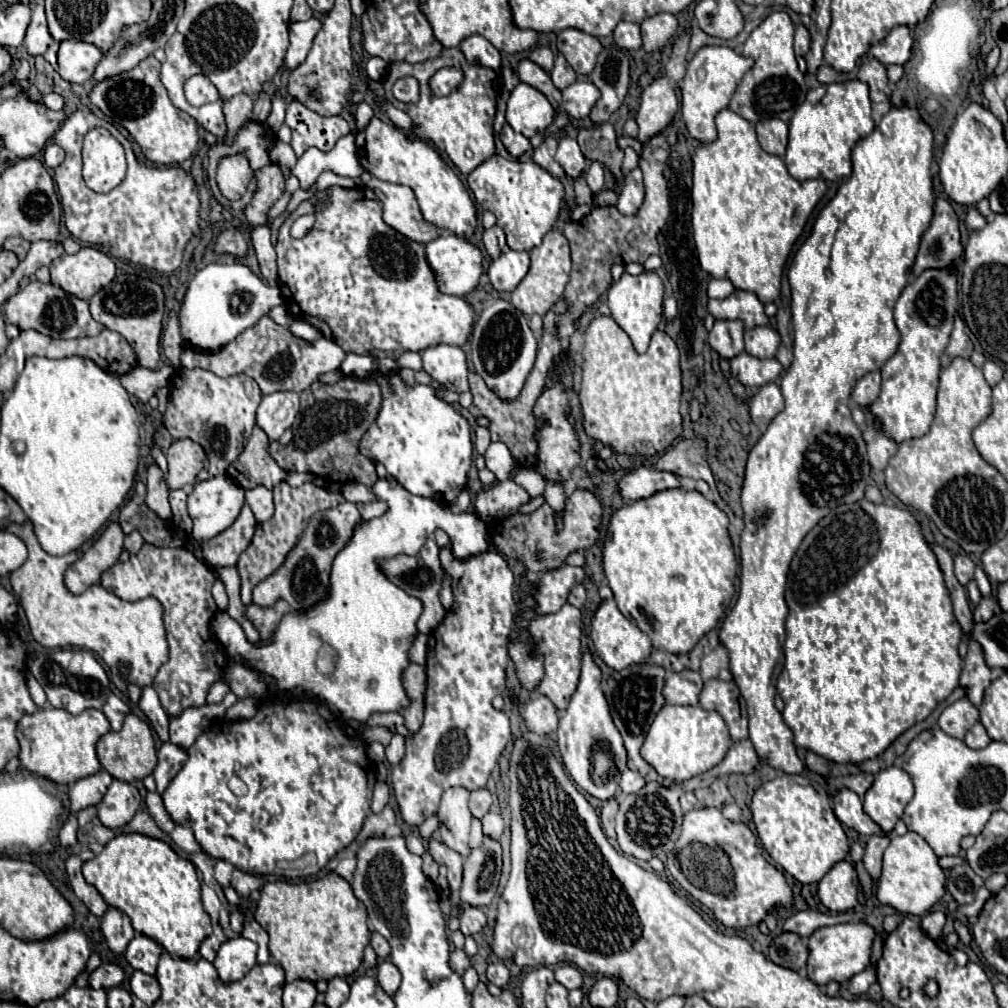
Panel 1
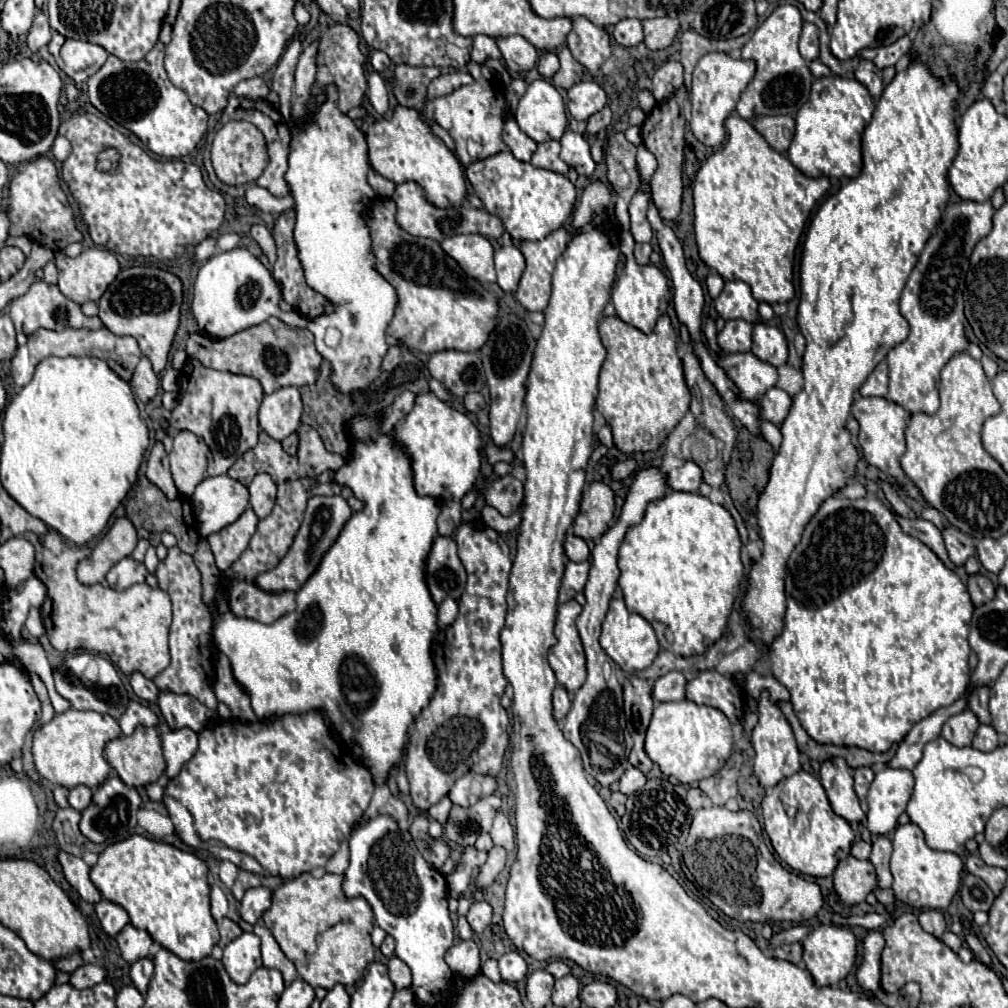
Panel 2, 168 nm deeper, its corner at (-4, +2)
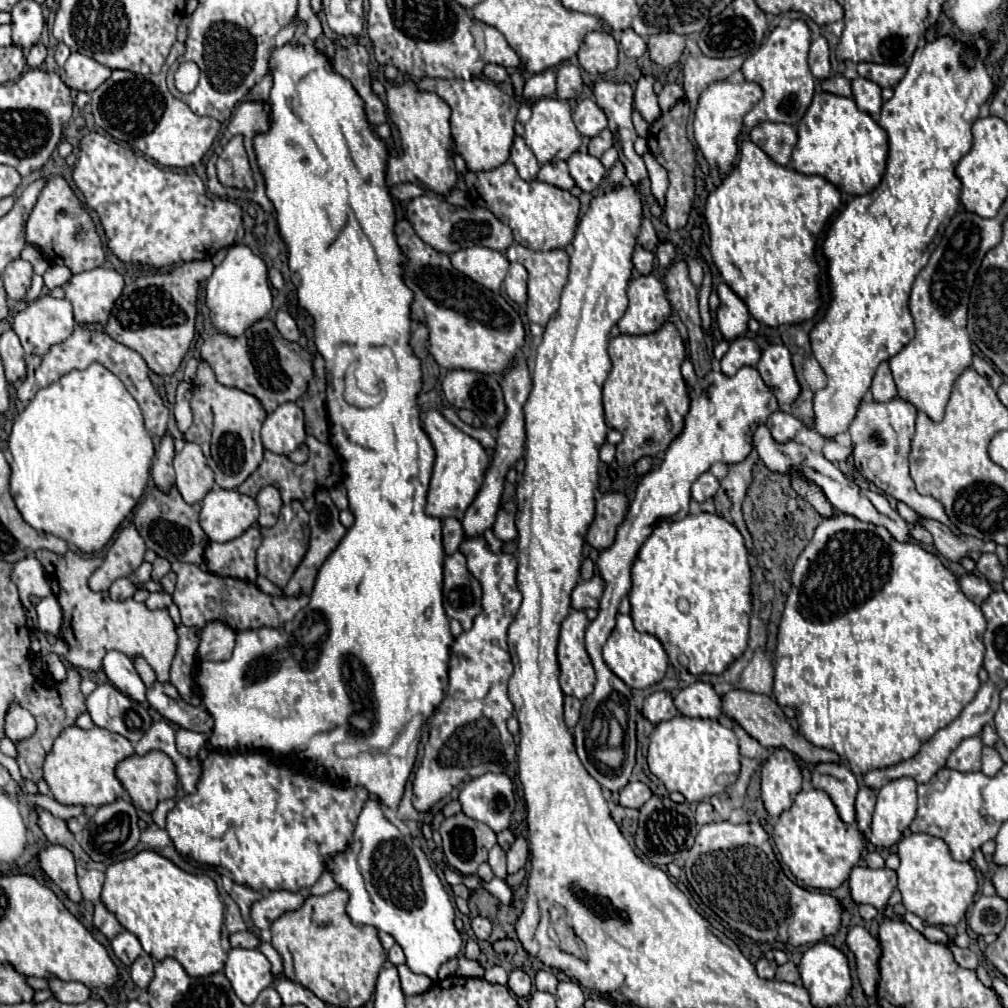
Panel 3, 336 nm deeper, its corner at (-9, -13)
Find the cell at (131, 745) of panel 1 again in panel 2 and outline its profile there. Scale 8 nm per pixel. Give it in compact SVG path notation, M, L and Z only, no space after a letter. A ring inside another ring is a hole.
M137 727L131 737L117 737L109 741L105 747L105 759L129 787L145 787L149 783L155 783L161 773L165 773L161 737L153 727Z

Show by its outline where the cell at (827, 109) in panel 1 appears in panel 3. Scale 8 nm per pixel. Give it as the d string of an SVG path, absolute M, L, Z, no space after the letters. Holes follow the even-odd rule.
M830 92L814 94L798 126L798 142L790 166L800 174L816 174L834 184L840 192L860 196L872 192L884 174L888 154L886 130L872 120L868 112L858 110L852 98Z

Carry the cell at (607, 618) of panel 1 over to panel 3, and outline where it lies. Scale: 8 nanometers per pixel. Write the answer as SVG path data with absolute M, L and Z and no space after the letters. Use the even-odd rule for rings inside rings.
M622 614L616 616L616 628L612 630L608 642L604 644L604 662L630 688L648 688L652 684L658 684L664 678L666 668L668 668L668 656L660 640L646 632L638 632L632 626L632 618L622 616Z

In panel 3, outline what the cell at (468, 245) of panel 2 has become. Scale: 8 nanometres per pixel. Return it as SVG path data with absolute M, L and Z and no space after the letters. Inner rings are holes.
M486 246L458 250L456 254L450 256L450 260L454 268L458 268L462 274L470 276L484 288L490 288L492 292L500 290L502 280L506 278L510 266L504 254L500 254L498 250L490 250Z

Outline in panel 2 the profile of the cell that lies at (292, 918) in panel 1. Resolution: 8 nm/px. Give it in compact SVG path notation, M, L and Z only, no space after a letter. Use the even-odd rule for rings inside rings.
M304 873L275 889L273 905L263 913L265 927L273 933L285 956L297 965L299 977L311 987L331 989L337 983L355 985L375 957L375 947L369 937L373 911L361 897L347 899L341 891L341 883L343 875L325 873L317 879L311 873ZM311 945L313 949L309 951ZM345 945L349 945L347 951Z

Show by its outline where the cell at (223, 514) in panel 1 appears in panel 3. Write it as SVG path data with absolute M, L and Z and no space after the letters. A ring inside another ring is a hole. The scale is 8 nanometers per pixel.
M210 490L202 500L200 526L212 542L228 542L256 524L258 506L254 498L236 490Z

